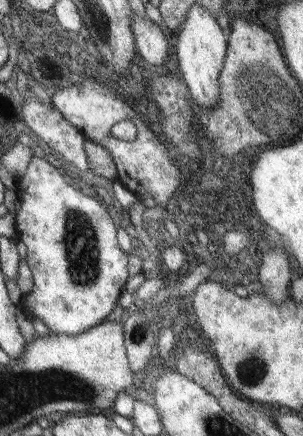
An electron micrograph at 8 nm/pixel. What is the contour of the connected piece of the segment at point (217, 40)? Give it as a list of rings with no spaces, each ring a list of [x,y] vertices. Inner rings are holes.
[[[192,5],[188,12],[186,21],[178,33],[178,43],[176,44],[176,58],[178,66],[182,72],[184,81],[190,89],[192,101],[200,109],[210,109],[212,105],[218,103],[220,97],[220,71],[226,62],[227,38],[215,18],[202,5]]]

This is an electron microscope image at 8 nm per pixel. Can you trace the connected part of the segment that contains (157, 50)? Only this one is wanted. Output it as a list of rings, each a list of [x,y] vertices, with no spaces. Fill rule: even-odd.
[[[135,13],[131,14],[132,34],[136,38],[138,57],[147,62],[147,66],[166,64],[170,48],[160,27],[150,18],[141,18]]]

